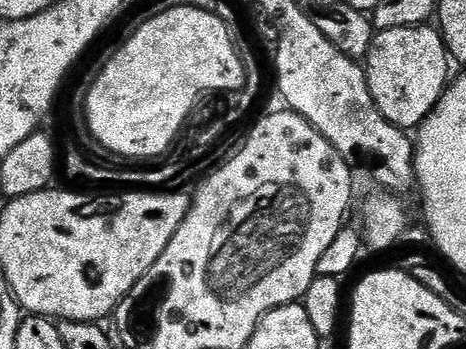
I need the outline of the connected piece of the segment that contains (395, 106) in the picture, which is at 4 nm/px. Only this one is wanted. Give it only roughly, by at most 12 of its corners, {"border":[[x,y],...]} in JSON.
{"border":[[435,26],[376,31],[368,88],[382,117],[419,128],[450,82]]}

